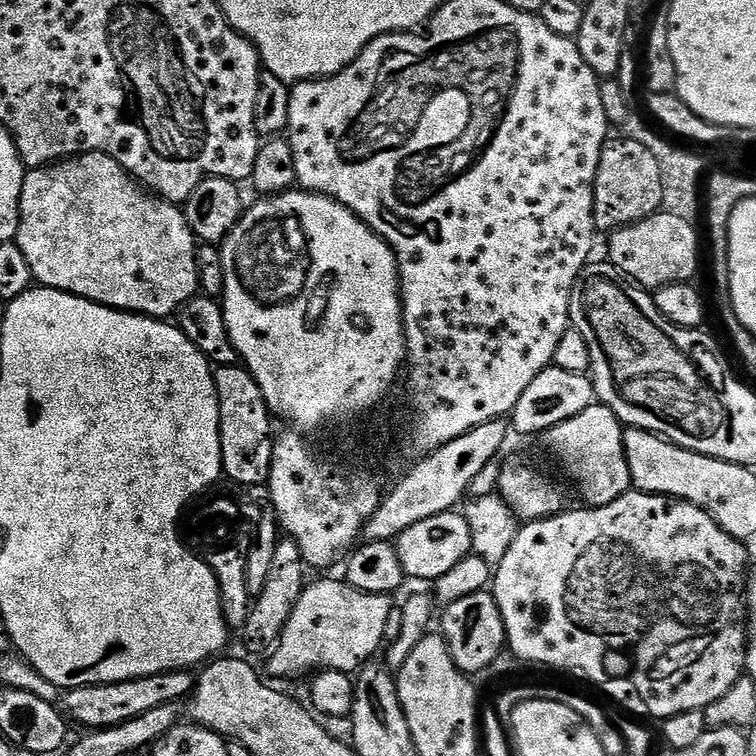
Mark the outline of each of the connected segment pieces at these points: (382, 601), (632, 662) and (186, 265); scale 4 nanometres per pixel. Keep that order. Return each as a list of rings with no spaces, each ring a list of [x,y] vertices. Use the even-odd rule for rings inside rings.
[[[316,580],[298,598],[279,640],[271,649],[268,672],[272,676],[300,676],[320,669],[355,673],[364,668],[385,643],[386,618],[394,606],[391,595],[363,592],[340,580]]]
[[[629,490],[624,496],[618,497],[616,501],[610,502],[609,505],[600,507],[580,506],[577,512],[565,510],[559,512],[556,516],[551,516],[545,520],[527,521],[517,531],[514,542],[510,546],[510,550],[506,550],[506,558],[502,558],[502,562],[495,565],[490,591],[498,602],[498,610],[502,614],[502,622],[504,623],[504,635],[506,644],[512,650],[520,662],[529,660],[532,664],[549,664],[552,668],[569,668],[572,672],[581,672],[584,676],[589,676],[598,687],[604,692],[609,692],[616,700],[621,700],[626,707],[637,717],[640,716],[657,716],[660,722],[669,720],[674,714],[682,714],[686,710],[703,710],[708,708],[718,698],[722,698],[722,694],[726,694],[726,690],[730,690],[730,686],[734,686],[734,682],[738,682],[740,677],[745,675],[746,665],[748,662],[748,625],[746,623],[746,569],[748,564],[748,552],[745,541],[736,540],[718,524],[712,515],[704,508],[700,508],[697,504],[692,504],[689,500],[677,500],[675,496],[658,496],[650,492],[641,492],[639,490]]]
[[[82,152],[78,156],[53,162],[42,168],[34,168],[24,173],[22,198],[20,199],[20,225],[16,231],[15,244],[26,254],[30,262],[33,281],[45,288],[56,288],[59,292],[69,292],[72,296],[81,296],[95,304],[104,304],[107,308],[119,308],[121,312],[135,312],[141,316],[168,318],[179,313],[180,309],[200,292],[200,271],[196,269],[196,250],[198,241],[186,222],[183,211],[170,200],[165,200],[151,191],[145,190],[129,176],[127,170],[114,158],[101,152]]]

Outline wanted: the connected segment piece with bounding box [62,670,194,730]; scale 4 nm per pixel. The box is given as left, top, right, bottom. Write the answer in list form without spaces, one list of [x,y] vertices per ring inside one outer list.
[[[188,670],[163,672],[146,678],[113,684],[87,684],[67,689],[63,693],[62,708],[69,721],[77,720],[78,723],[85,724],[85,729],[109,728],[126,722],[130,718],[138,718],[138,714],[146,714],[146,710],[154,710],[158,706],[183,701],[191,693],[193,687],[194,676]]]

